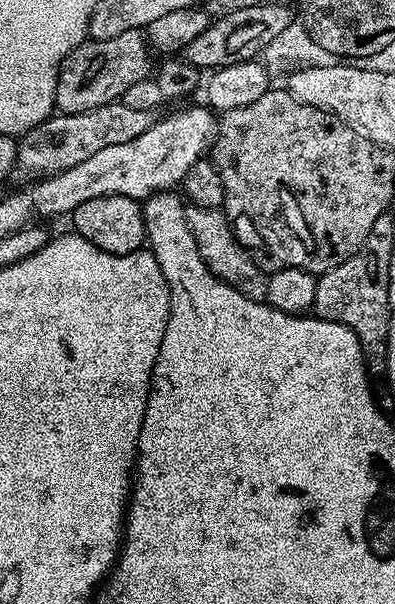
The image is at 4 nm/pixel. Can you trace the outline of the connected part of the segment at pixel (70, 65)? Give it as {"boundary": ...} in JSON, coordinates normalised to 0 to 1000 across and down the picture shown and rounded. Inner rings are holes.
{"boundary":[[[349,48],[309,51],[309,58],[289,58],[256,68],[218,65],[165,91],[142,118],[139,179],[154,189],[215,187],[276,174],[281,167],[306,166],[319,144],[377,132],[390,114],[385,94],[390,96],[390,88],[372,60]]]}

